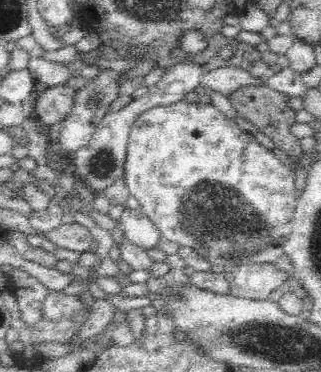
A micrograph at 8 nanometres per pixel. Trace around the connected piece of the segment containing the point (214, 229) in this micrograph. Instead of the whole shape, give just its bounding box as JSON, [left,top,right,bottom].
[122,100,296,267]

